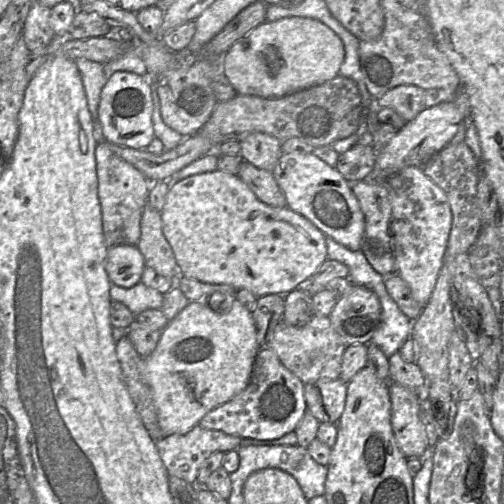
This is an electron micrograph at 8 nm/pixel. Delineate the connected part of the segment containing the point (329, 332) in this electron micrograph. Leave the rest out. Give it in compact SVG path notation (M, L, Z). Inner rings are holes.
M313 315L307 324L300 327L287 325L284 321L279 322L266 347L271 348L281 363L304 384L308 384L339 378L347 345L333 328L329 316Z

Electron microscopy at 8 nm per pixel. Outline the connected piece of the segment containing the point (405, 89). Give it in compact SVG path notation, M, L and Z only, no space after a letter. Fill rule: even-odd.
M415 85L394 87L376 98L377 105L393 108L406 122L413 120L425 109L425 90Z

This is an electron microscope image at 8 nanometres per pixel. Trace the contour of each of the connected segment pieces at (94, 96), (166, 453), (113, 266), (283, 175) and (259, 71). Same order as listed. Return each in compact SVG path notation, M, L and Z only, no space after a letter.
M79 58L75 64L81 74L88 109L92 119L93 135L96 142L101 142L101 125L98 120L98 106L101 91L107 81L104 66L100 63Z
M197 425L185 434L173 434L164 437L156 442L156 447L169 476L176 476L190 484L196 484L199 470L210 455L215 452L227 453L231 450L237 450L242 446L242 439L244 438Z
M118 245L108 249L105 269L111 284L131 288L141 282L145 268L144 258L132 245Z
M292 152L282 154L272 173L286 197L287 206L291 210L306 217L327 237L334 239L351 250L360 250L364 231L364 216L352 191L352 184L336 168L329 166L314 154Z
M291 16L265 21L234 43L223 55L223 71L238 94L279 98L337 77L344 55L341 39L324 23Z

